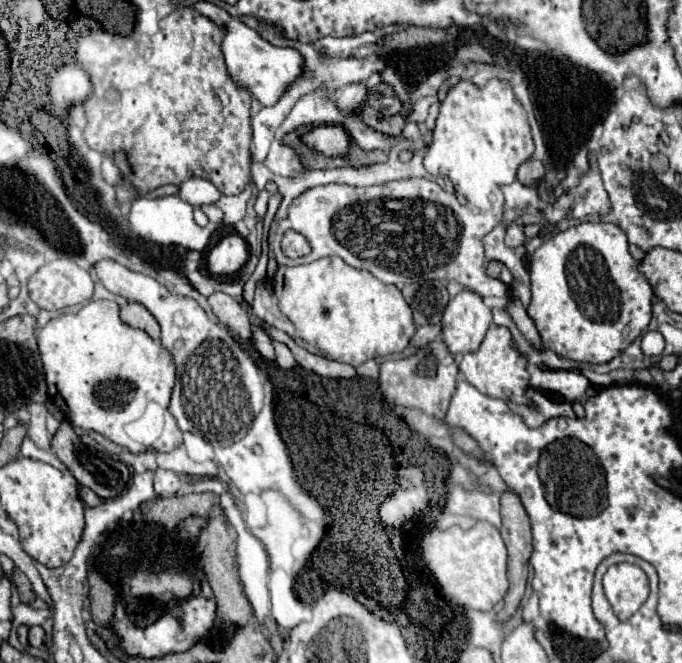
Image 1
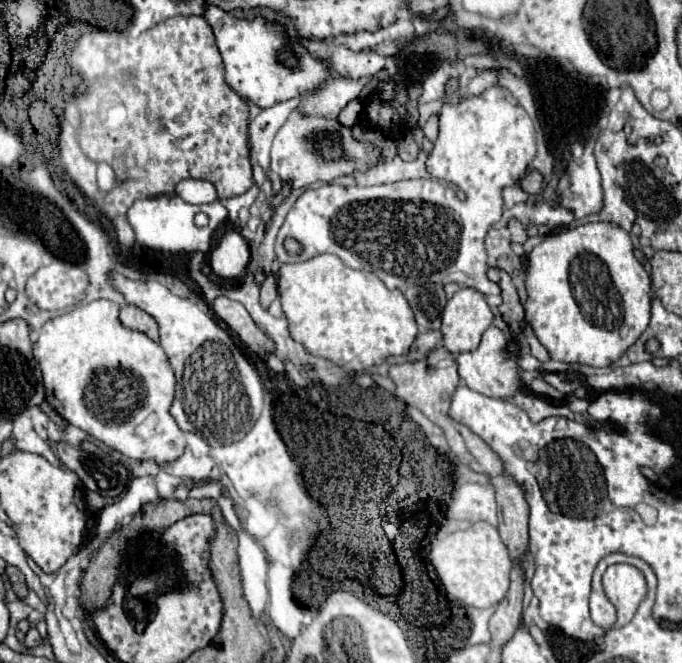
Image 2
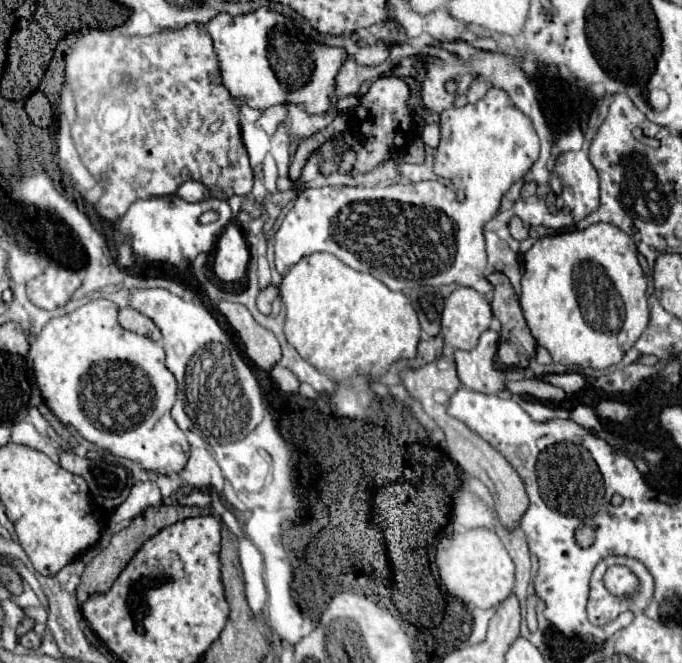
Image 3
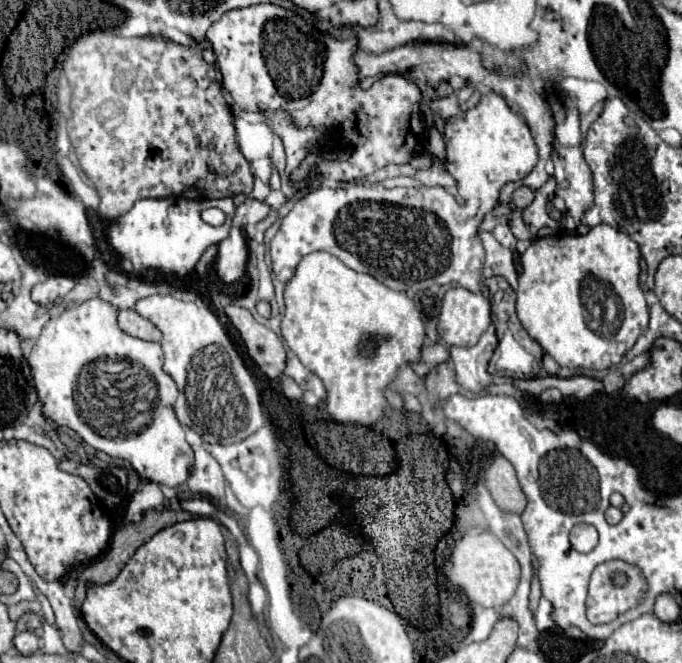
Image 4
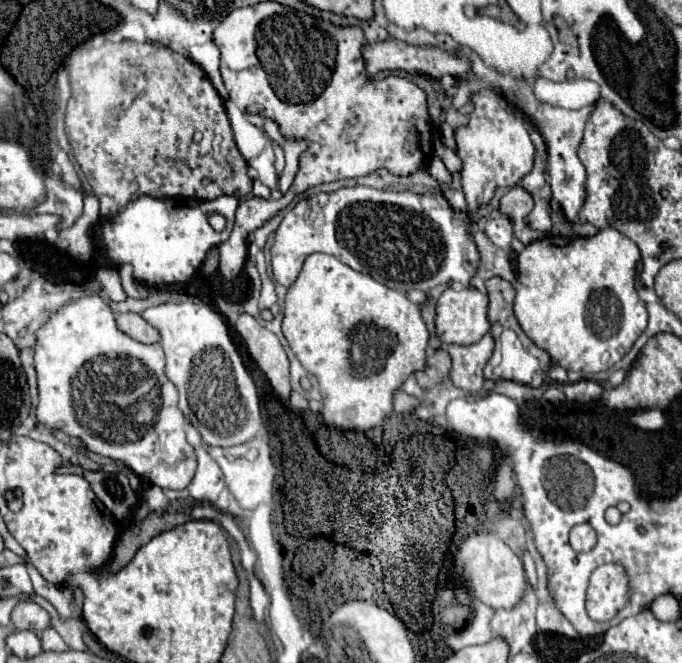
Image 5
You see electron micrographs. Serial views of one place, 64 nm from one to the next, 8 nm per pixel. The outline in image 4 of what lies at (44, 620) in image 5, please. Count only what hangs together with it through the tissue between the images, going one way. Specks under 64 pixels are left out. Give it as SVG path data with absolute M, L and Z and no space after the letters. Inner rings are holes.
M24 614L24 616L18 620L16 630L18 630L18 632L22 632L22 630L36 630L38 626L42 626L40 616L36 616L36 614Z

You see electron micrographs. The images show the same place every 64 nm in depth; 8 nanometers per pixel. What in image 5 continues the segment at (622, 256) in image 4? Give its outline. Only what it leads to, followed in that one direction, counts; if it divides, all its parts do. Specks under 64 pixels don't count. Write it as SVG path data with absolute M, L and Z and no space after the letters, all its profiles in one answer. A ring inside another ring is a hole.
M600 228L588 238L562 238L562 244L556 244L552 238L530 242L518 254L518 280L514 286L514 312L520 326L542 350L550 354L552 362L560 364L564 370L594 374L612 368L626 356L648 324L646 304L634 288L638 260L640 250L636 244L622 232L616 232L616 228Z

